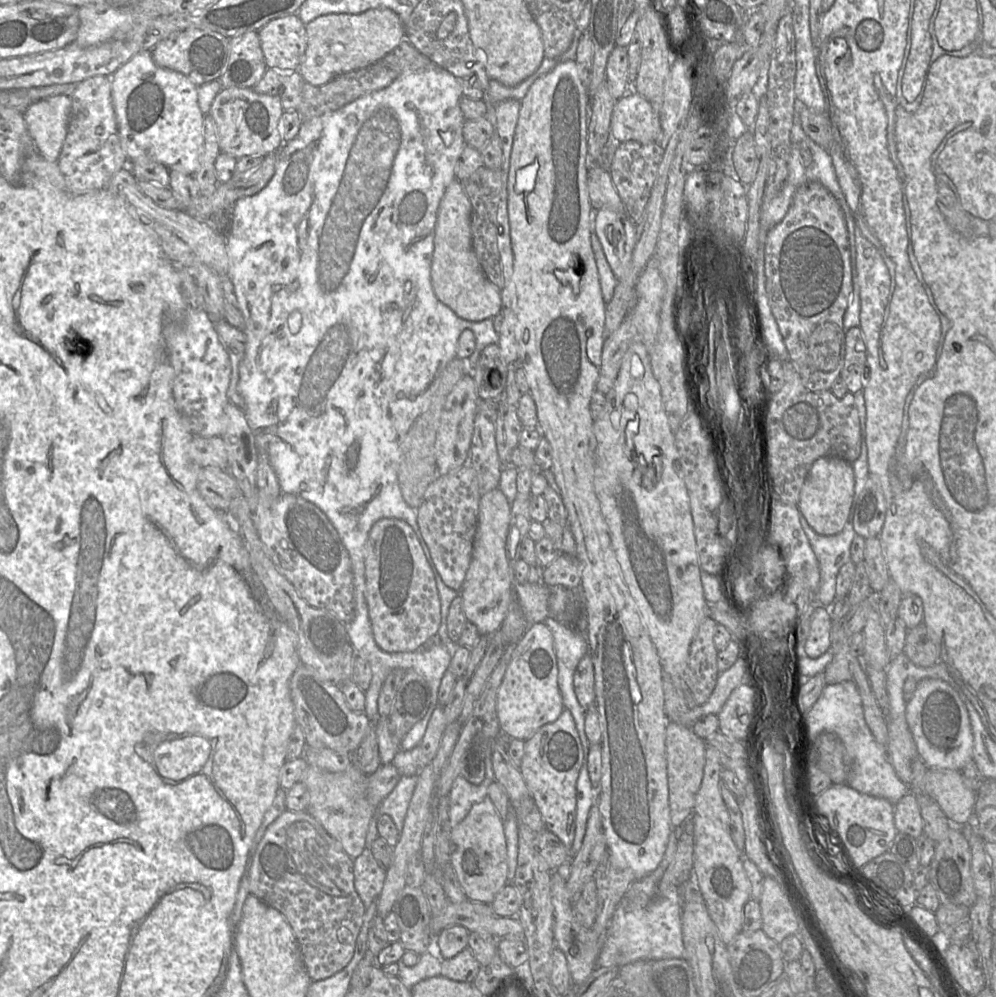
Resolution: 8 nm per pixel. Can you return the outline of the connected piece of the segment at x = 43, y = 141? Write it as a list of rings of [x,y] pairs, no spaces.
[[[55,95],[32,103],[23,113],[35,148],[46,160],[58,161],[67,135],[71,104],[69,96]]]

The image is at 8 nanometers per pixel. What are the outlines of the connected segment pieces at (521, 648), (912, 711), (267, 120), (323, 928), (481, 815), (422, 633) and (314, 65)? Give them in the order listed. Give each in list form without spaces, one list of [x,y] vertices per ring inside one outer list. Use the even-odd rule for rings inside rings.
[[[545,622],[534,623],[513,645],[511,660],[497,692],[500,731],[509,738],[527,740],[539,728],[557,720],[564,709],[552,633]]]
[[[940,679],[918,683],[906,705],[906,721],[917,746],[918,756],[928,768],[961,771],[973,760],[974,737],[968,711],[957,691]]]
[[[224,88],[214,98],[209,115],[216,126],[221,152],[226,153],[236,160],[244,156],[258,155],[266,157],[273,155],[283,144],[278,131],[278,122],[284,109],[278,98],[259,94],[252,88]]]
[[[286,809],[273,823],[268,826],[263,837],[257,844],[249,862],[250,894],[256,896],[267,905],[275,908],[286,918],[293,930],[304,966],[312,981],[326,979],[344,969],[353,958],[356,941],[363,924],[366,907],[364,906],[354,886],[353,859],[344,851],[341,843],[334,839],[320,824],[320,822],[310,815],[307,810],[302,812],[292,812]]]
[[[488,796],[474,804],[467,816],[452,827],[450,863],[467,899],[470,901],[491,904],[496,894],[507,885],[508,856],[504,820],[499,816]]]
[[[383,518],[370,530],[366,541],[365,598],[373,635],[382,650],[411,652],[435,639],[441,622],[441,602],[436,578],[416,532],[407,522],[398,518]]]
[[[388,8],[361,14],[327,14],[306,24],[307,47],[299,66],[304,81],[322,86],[335,77],[372,65],[386,56],[406,39],[400,17]]]

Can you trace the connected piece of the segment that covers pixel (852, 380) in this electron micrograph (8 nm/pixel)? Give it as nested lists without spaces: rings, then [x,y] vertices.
[[[859,327],[845,331],[844,349],[840,380],[850,393],[861,393],[867,377],[867,344]]]

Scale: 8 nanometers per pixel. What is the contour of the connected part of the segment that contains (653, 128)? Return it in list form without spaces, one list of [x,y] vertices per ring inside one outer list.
[[[627,93],[616,101],[610,124],[613,141],[623,143],[660,142],[662,126],[655,107],[637,93]]]

